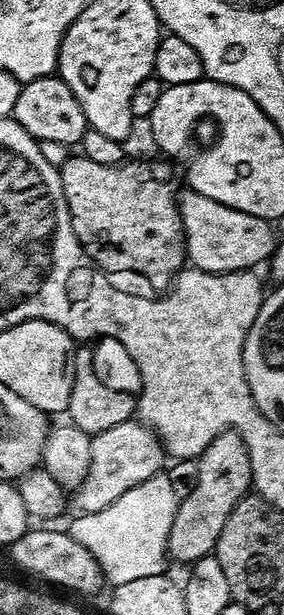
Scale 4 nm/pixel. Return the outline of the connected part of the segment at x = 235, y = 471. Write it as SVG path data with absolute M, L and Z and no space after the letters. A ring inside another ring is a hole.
M229 429L220 433L198 457L197 463L198 487L177 504L174 525L170 527L167 537L169 558L186 565L194 564L215 550L226 518L252 487L249 453L236 431Z

